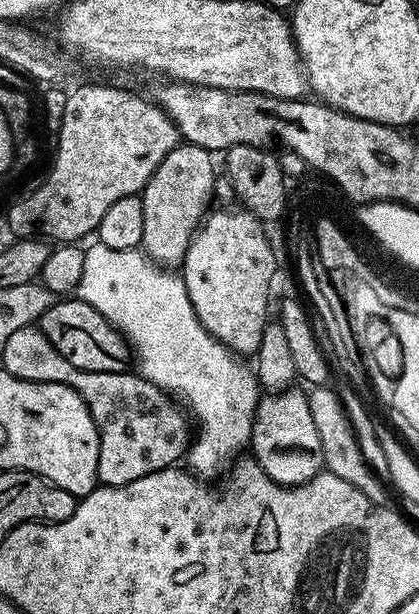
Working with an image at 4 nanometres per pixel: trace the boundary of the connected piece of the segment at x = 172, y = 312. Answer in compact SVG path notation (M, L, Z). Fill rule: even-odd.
M93 244L85 250L83 276L79 276L75 294L91 304L91 308L100 312L120 334L124 334L135 355L135 366L141 377L155 383L170 396L182 394L189 401L188 409L195 419L195 437L187 451L188 469L205 480L213 480L216 474L224 475L230 463L242 453L240 450L252 443L253 417L263 391L257 384L256 373L250 367L248 370L240 357L203 328L199 316L195 316L195 308L191 308L184 277L172 269L162 268L140 249L112 250Z

